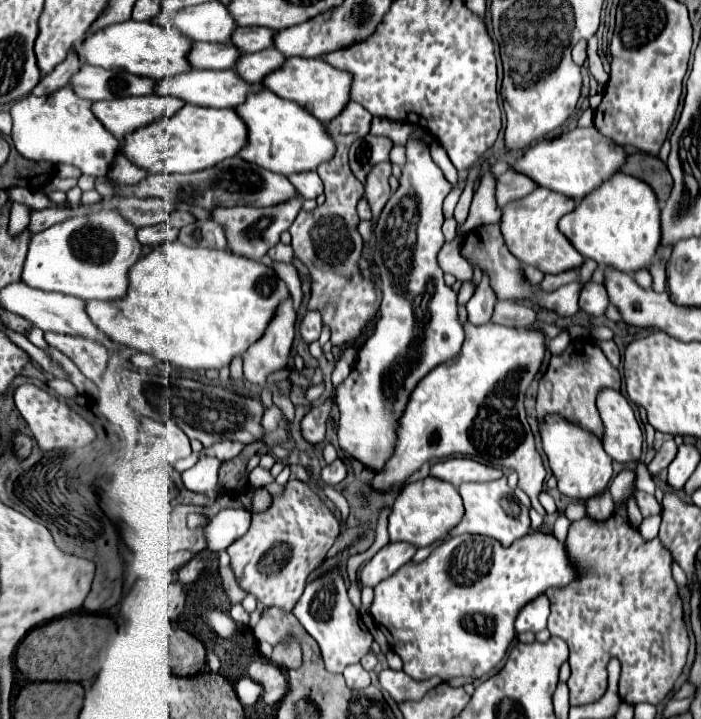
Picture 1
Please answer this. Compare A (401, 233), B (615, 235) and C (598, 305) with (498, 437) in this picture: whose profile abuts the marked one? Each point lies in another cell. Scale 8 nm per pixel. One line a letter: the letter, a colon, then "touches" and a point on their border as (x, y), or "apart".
A: touches (410, 393)
B: apart
C: apart

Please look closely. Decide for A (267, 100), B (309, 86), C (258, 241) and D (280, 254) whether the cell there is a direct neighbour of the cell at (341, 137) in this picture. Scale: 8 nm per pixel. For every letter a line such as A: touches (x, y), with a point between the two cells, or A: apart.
A: touches (335, 147)
B: touches (340, 113)
C: touches (294, 219)
D: touches (292, 250)

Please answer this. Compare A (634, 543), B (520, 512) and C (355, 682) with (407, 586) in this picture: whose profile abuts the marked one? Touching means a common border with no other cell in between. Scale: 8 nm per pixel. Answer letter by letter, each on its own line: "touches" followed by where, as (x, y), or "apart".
A: touches (574, 564)
B: touches (489, 536)
C: apart

